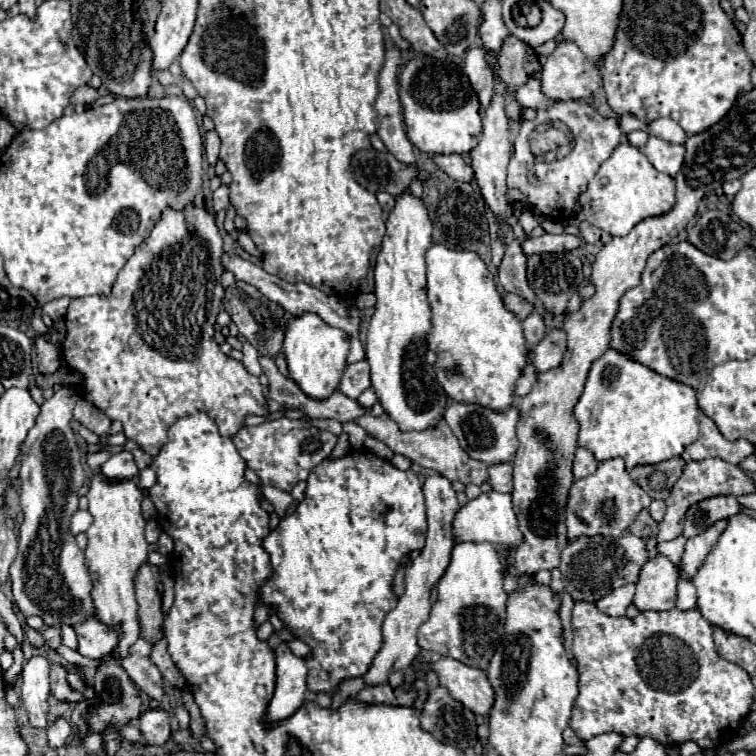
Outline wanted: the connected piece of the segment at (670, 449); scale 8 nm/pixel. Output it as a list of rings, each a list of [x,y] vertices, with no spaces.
[[[610,348],[592,364],[584,394],[580,396],[574,408],[574,416],[580,422],[578,446],[588,448],[598,462],[610,458],[624,458],[628,470],[632,470],[638,464],[658,464],[674,456],[680,456],[684,448],[698,438],[698,414],[700,408],[696,402],[694,388],[670,380],[650,370],[648,366],[628,358],[626,354]]]

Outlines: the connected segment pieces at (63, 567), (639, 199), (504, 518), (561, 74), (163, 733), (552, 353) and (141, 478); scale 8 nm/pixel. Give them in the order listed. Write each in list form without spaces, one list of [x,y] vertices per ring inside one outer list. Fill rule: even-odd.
[[[60,388],[40,406],[36,426],[28,432],[22,446],[20,464],[20,506],[24,522],[20,526],[18,556],[10,568],[16,606],[26,614],[36,614],[46,626],[78,624],[96,616],[90,596],[92,582],[84,552],[70,534],[70,518],[78,510],[78,490],[86,482],[82,454],[70,428],[72,408],[76,404],[72,388]]]
[[[628,142],[616,146],[578,198],[582,208],[580,218],[612,236],[626,236],[640,220],[668,212],[674,202],[674,178],[658,172],[648,158]]]
[[[500,492],[480,494],[476,500],[462,506],[454,518],[454,534],[456,540],[470,540],[470,542],[492,542],[492,544],[506,544],[510,548],[518,548],[524,542],[524,536],[518,528],[518,518],[512,508],[512,496]]]
[[[560,40],[556,50],[546,58],[542,68],[542,92],[552,100],[584,100],[590,98],[602,84],[600,66],[594,64],[584,52],[578,48],[578,44]]]
[[[146,710],[140,716],[140,732],[152,746],[164,746],[170,738],[170,716],[164,710]]]
[[[564,330],[548,332],[544,340],[534,346],[534,366],[538,368],[538,372],[546,372],[560,366],[566,348],[568,348],[568,338]]]
[[[148,466],[148,468],[144,468],[140,474],[138,474],[138,486],[142,488],[142,490],[148,490],[148,488],[152,488],[154,486],[154,482],[156,482],[156,474],[154,474],[154,470]]]

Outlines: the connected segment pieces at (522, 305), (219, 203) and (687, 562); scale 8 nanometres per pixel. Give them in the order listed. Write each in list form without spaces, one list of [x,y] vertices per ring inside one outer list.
[[[504,294],[504,304],[510,312],[516,314],[518,320],[524,320],[528,318],[532,312],[534,312],[534,306],[530,302],[526,302],[522,296],[518,294]]]
[[[220,184],[220,188],[214,192],[214,210],[226,210],[228,208],[228,194],[230,194],[230,188],[226,184]]]
[[[720,520],[716,524],[712,524],[706,532],[690,538],[686,542],[686,550],[684,550],[684,556],[682,556],[682,562],[678,564],[680,568],[680,574],[684,578],[692,578],[698,570],[698,566],[704,562],[706,554],[712,550],[712,546],[716,544],[718,536],[724,532],[724,528],[728,526],[728,520]]]

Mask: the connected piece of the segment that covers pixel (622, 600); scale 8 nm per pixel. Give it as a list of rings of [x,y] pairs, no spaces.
[[[626,584],[622,588],[616,588],[612,594],[600,598],[596,606],[608,616],[624,616],[634,600],[634,592],[636,592],[636,584]]]

